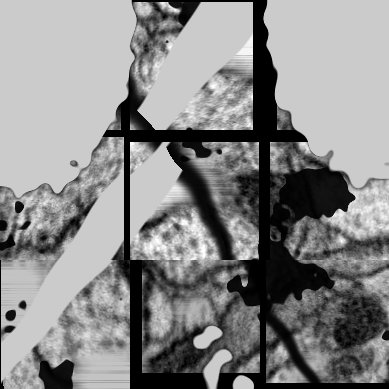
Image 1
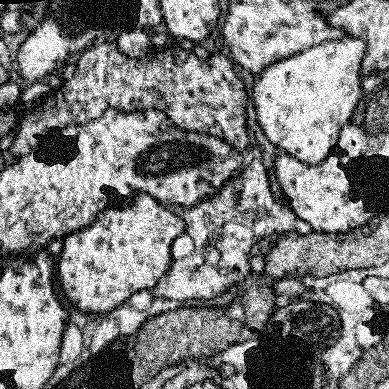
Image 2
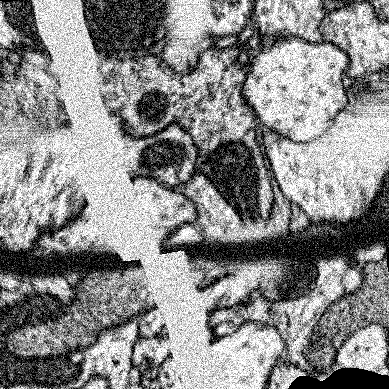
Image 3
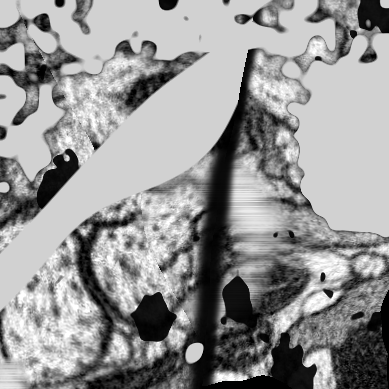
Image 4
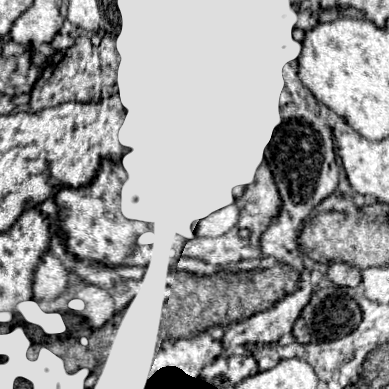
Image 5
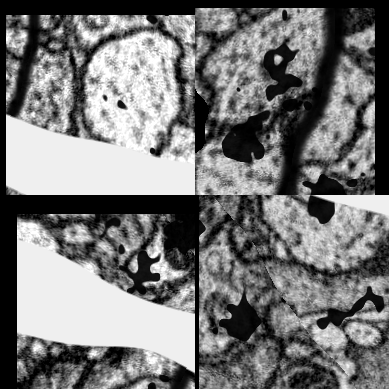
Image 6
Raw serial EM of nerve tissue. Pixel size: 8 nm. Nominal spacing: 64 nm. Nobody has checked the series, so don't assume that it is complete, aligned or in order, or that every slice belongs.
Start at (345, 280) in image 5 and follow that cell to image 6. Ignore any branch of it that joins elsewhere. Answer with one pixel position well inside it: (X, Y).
(299, 352)

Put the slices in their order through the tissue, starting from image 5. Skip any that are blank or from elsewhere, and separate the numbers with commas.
5, 3, 1, 6, 2, 4

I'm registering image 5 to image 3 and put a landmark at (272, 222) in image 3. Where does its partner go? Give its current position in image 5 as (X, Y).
(324, 203)

